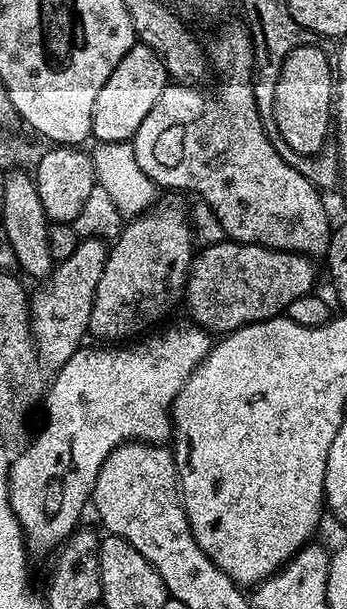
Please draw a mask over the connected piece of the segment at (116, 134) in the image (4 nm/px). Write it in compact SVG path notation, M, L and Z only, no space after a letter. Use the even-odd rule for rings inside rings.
M135 42L128 53L120 57L120 65L112 69L112 77L104 81L100 93L96 93L96 102L92 105L91 136L98 143L130 143L167 85L164 61L160 61L160 57L143 43Z

